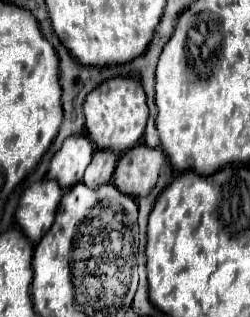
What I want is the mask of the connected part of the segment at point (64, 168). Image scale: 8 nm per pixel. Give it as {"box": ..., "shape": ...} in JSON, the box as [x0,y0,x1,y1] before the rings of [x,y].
{"box":[47,135,93,189],"shape":[[[73,135],[65,139],[63,147],[53,155],[47,177],[55,179],[63,189],[81,181],[85,167],[93,155],[93,145],[85,135]]]}

